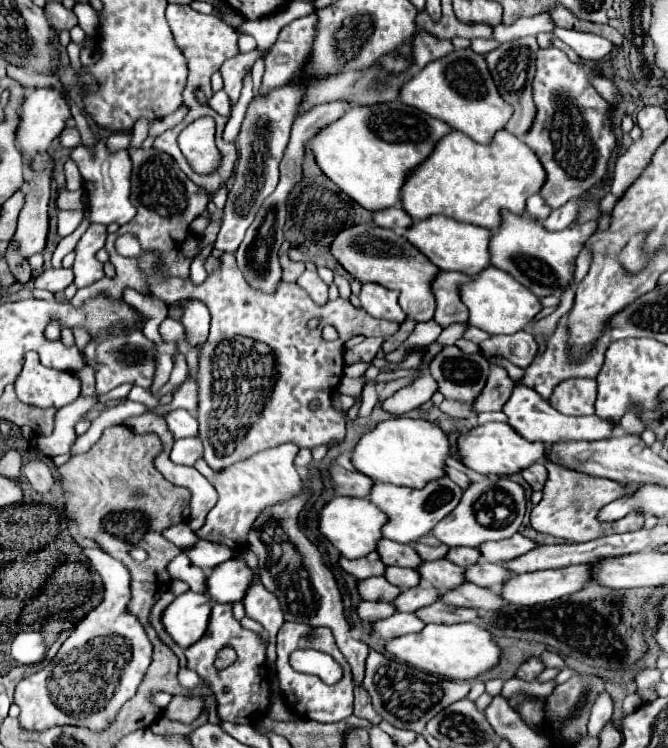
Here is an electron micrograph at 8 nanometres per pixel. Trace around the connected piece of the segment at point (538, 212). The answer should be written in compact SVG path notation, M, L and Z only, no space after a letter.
M534 194L534 196L530 196L530 198L526 200L526 212L532 214L532 218L544 220L552 210L546 206L546 202L544 202L538 194Z

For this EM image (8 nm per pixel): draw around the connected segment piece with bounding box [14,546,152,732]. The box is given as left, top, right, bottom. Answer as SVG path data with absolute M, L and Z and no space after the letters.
M82 546L82 552L102 578L104 598L74 626L48 666L18 682L14 704L20 706L18 720L24 728L44 730L60 724L74 724L102 732L114 720L122 704L136 694L152 662L152 644L144 628L126 612L130 600L128 570L100 548Z

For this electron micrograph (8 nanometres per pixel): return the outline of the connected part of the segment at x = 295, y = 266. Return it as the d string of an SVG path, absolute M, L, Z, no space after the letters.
M282 256L280 258L280 266L282 266L282 278L288 282L296 282L298 278L300 278L300 274L306 270L304 268L304 264L302 262L294 262L294 260L290 260L288 256Z

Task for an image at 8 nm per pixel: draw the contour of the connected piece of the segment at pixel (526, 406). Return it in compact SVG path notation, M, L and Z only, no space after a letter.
M516 386L510 400L504 404L504 414L508 416L508 424L526 440L530 442L544 442L546 446L556 444L556 442L566 442L566 440L602 440L610 438L614 430L618 430L616 422L610 422L606 418L598 418L596 414L592 416L564 416L558 410L554 410L548 400L540 398L534 394L534 390Z

